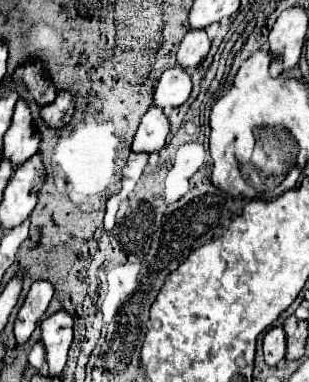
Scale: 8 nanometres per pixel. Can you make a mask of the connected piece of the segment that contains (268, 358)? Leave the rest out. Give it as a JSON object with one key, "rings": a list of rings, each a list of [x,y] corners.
{"rings":[[[273,327],[263,339],[265,363],[277,365],[279,361],[283,361],[285,359],[285,347],[287,347],[287,337],[285,337],[283,327]]]}

